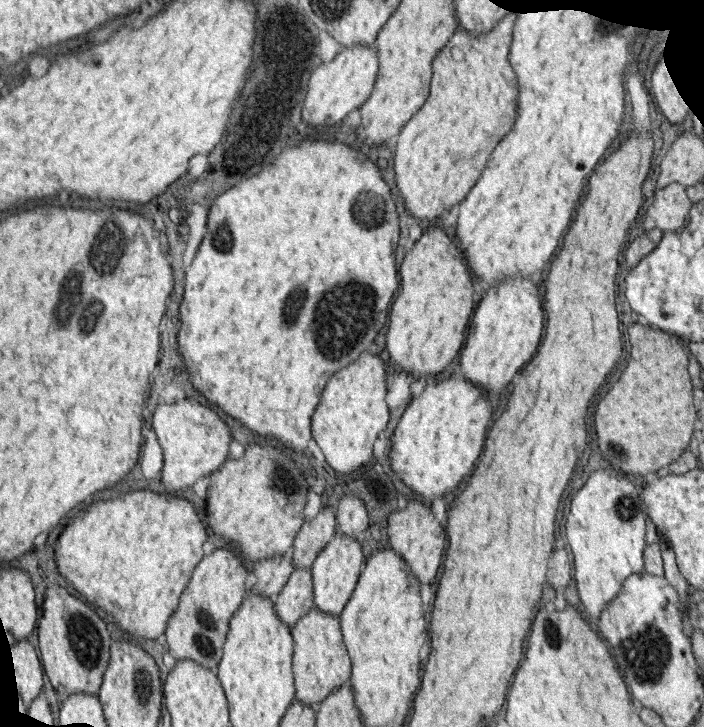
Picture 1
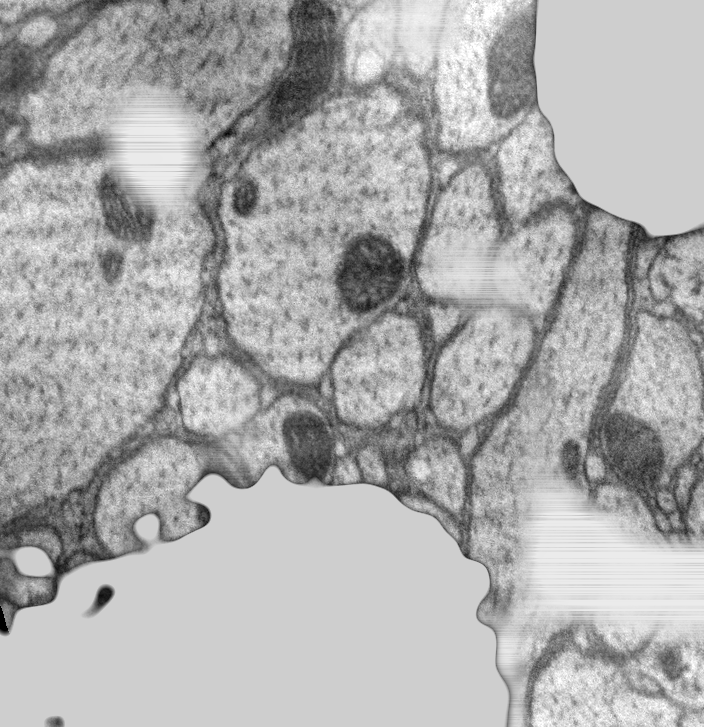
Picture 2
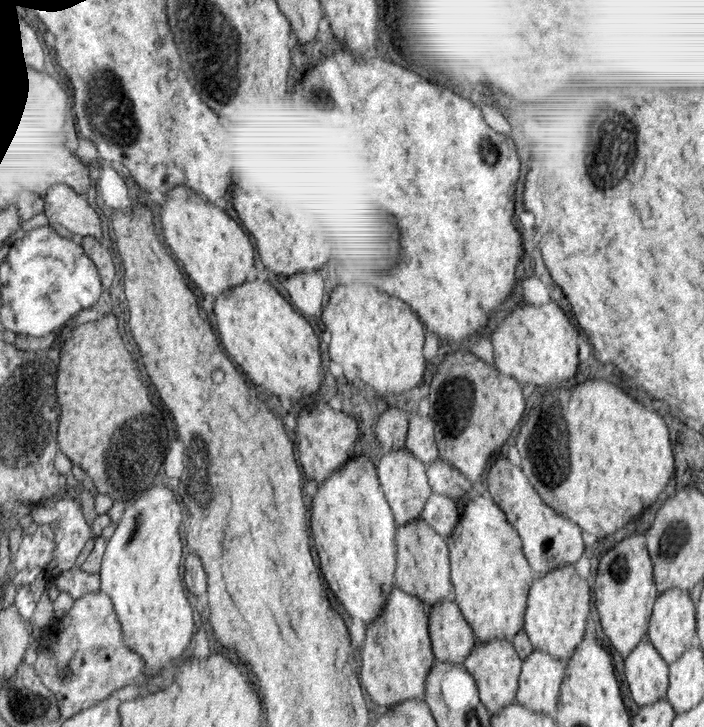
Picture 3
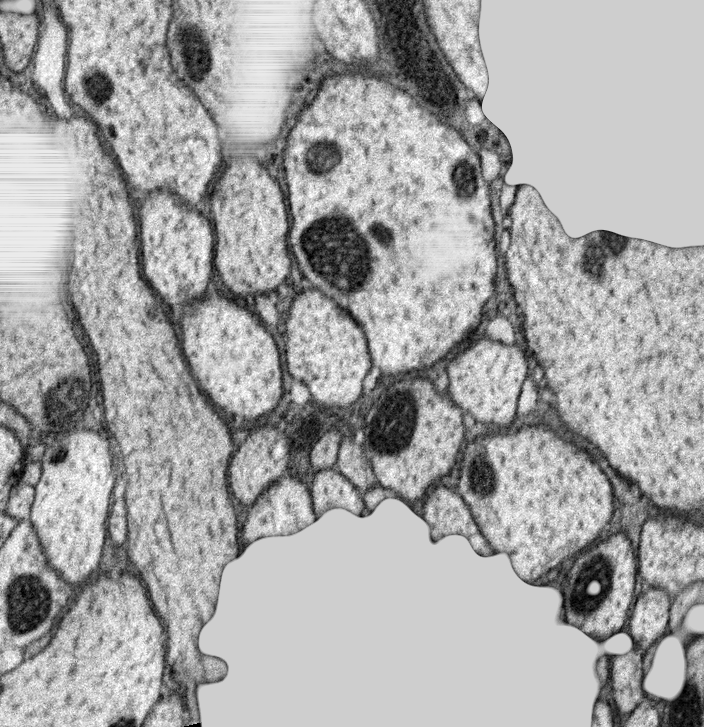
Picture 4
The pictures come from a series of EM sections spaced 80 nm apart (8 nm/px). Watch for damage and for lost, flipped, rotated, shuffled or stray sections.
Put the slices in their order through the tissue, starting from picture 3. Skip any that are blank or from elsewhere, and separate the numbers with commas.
3, 2, 4, 1

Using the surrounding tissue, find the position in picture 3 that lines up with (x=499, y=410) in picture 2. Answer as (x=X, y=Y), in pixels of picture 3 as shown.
(x=260, y=397)

